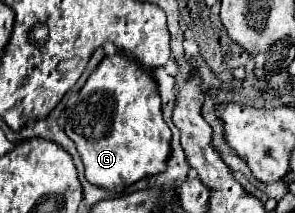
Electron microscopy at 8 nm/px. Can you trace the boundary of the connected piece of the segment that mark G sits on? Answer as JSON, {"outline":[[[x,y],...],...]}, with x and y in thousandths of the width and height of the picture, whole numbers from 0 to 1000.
{"outline":[[[417,258],[356,268],[308,343],[268,427],[261,474],[220,512],[220,624],[254,662],[261,709],[275,718],[295,850],[376,906],[417,906],[458,850],[559,803],[559,765],[580,718],[580,606],[546,540],[532,380],[492,315],[478,315],[478,296],[464,305]]]}

